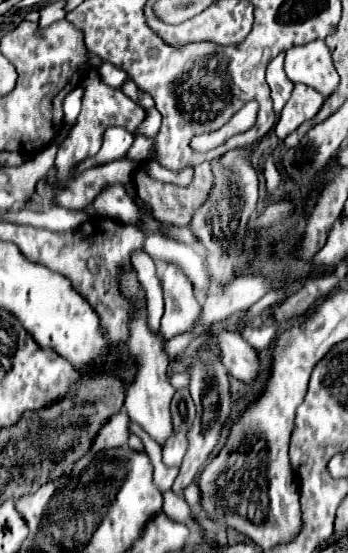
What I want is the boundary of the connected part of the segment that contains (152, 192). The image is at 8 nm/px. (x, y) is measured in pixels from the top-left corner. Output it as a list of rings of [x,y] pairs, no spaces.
[[[141,163],[141,169],[137,169],[137,173],[133,175],[133,183],[135,183],[137,197],[153,207],[153,215],[161,223],[175,225],[175,227],[189,227],[189,221],[193,219],[193,213],[197,213],[197,209],[201,209],[201,205],[207,201],[207,195],[213,189],[213,171],[211,171],[211,163],[201,163],[195,169],[193,183],[189,187],[177,187],[177,185],[171,185],[171,183],[155,181],[147,173],[147,163]]]

